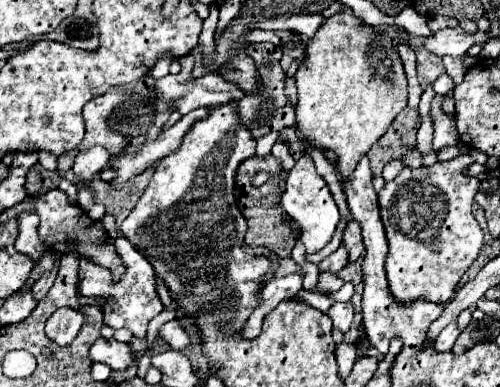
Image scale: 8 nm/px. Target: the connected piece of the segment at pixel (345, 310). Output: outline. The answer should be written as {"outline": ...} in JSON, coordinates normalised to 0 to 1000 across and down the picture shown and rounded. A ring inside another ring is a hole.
{"outline":[[[702,778],[672,780],[656,804],[656,814],[664,824],[666,842],[692,860],[708,822],[708,796]]]}

